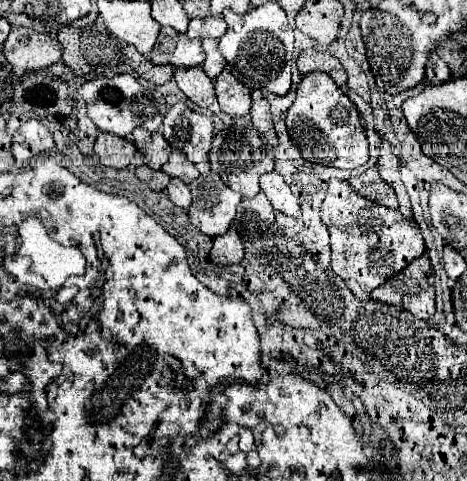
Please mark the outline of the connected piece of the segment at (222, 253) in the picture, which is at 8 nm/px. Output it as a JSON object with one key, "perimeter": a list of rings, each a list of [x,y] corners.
{"perimeter":[[[229,229],[223,235],[217,235],[213,239],[213,249],[209,253],[209,259],[219,265],[233,265],[243,259],[243,241],[235,229]]]}

